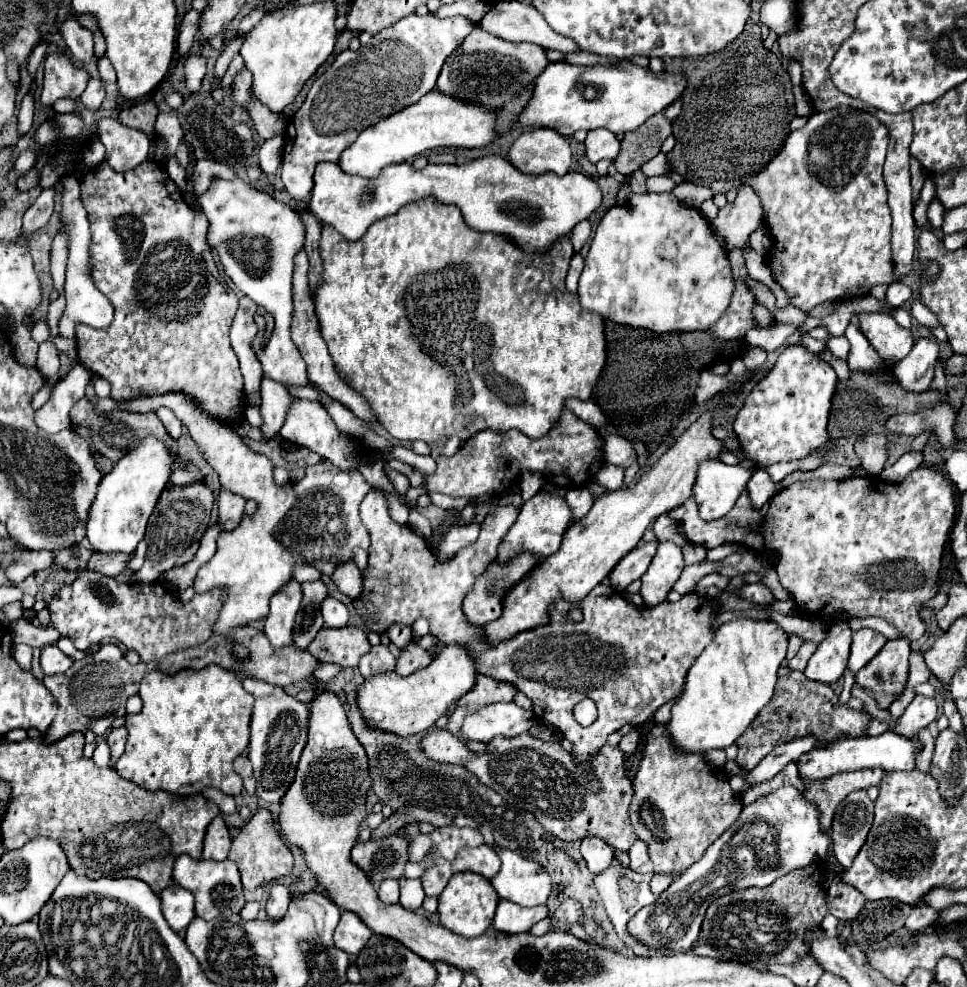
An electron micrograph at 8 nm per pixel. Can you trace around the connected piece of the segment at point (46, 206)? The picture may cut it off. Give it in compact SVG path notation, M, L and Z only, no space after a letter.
M62 183L56 188L44 189L42 195L36 199L36 203L26 211L26 215L24 215L24 233L36 231L36 229L40 229L48 223L54 209L54 197L60 187L62 187Z

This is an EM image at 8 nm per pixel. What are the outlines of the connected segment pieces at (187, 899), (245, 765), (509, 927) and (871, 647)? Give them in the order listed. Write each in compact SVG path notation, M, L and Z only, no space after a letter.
M170 885L160 893L162 901L162 913L168 921L168 925L176 931L182 933L188 923L196 917L194 913L194 897L188 889L182 889L180 885Z
M242 753L234 759L234 769L242 777L244 789L248 791L248 795L254 795L254 775L252 775L252 765L250 765L250 759L246 753Z
M500 899L500 905L496 909L494 917L494 929L502 929L506 933L526 933L534 923L540 919L548 917L548 907L538 905L538 907L522 907L512 901Z
M860 629L852 635L852 653L848 661L848 669L852 675L856 675L866 663L872 661L872 657L884 647L888 639L872 629Z

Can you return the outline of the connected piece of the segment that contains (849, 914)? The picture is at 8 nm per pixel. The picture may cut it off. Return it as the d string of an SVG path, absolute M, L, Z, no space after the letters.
M834 879L828 889L828 911L840 921L852 921L860 913L866 897L858 893L858 889L850 885L842 885L842 881Z

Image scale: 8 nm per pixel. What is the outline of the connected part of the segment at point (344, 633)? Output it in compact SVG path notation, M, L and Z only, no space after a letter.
M324 627L318 631L316 639L308 651L318 657L322 663L336 663L340 667L356 667L360 657L370 651L370 641L360 627L342 627L332 629Z

